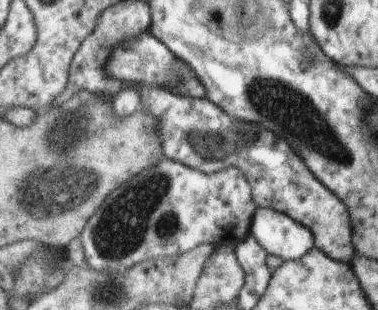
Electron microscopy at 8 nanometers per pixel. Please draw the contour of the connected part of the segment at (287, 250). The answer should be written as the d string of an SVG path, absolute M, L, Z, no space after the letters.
M257 207L252 215L251 229L247 233L255 238L267 254L280 257L282 260L303 258L315 245L315 239L308 228L271 208Z

